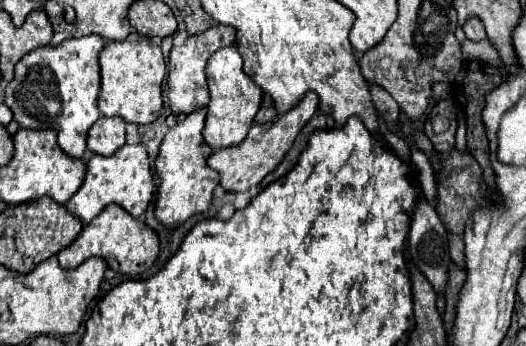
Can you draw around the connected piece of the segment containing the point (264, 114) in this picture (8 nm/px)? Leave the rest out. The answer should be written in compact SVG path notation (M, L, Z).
M265 95L265 97L263 97L263 101L261 101L261 107L259 107L257 115L255 115L255 123L263 125L263 123L273 121L275 117L277 117L277 111L275 111L275 107L273 107L273 101Z

